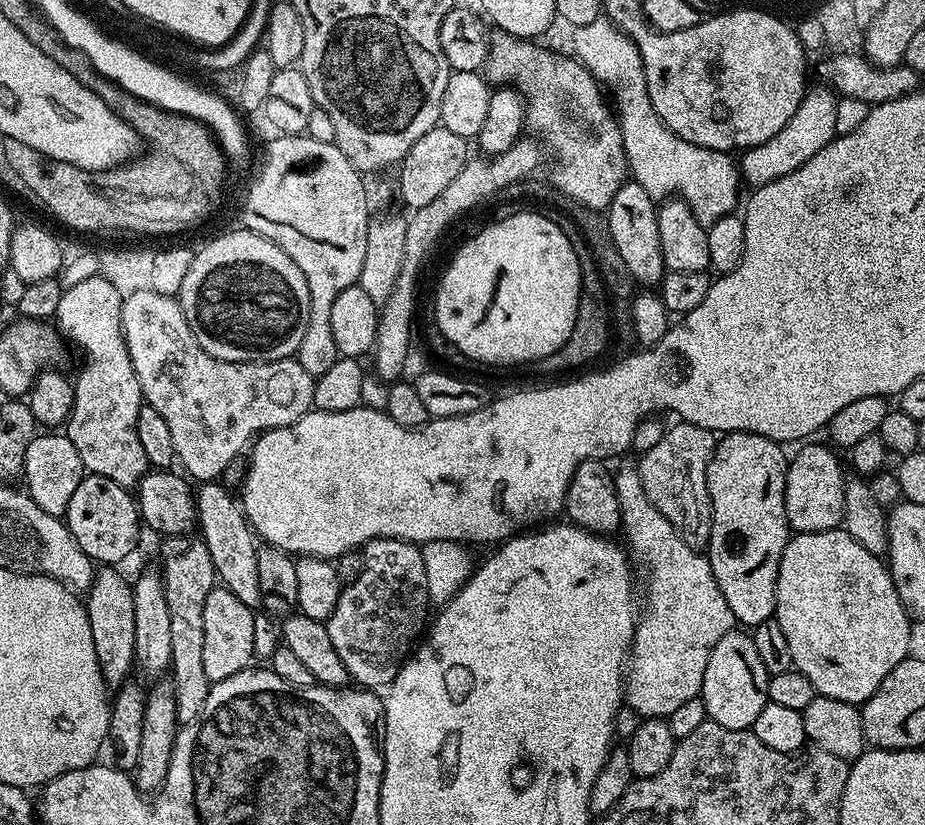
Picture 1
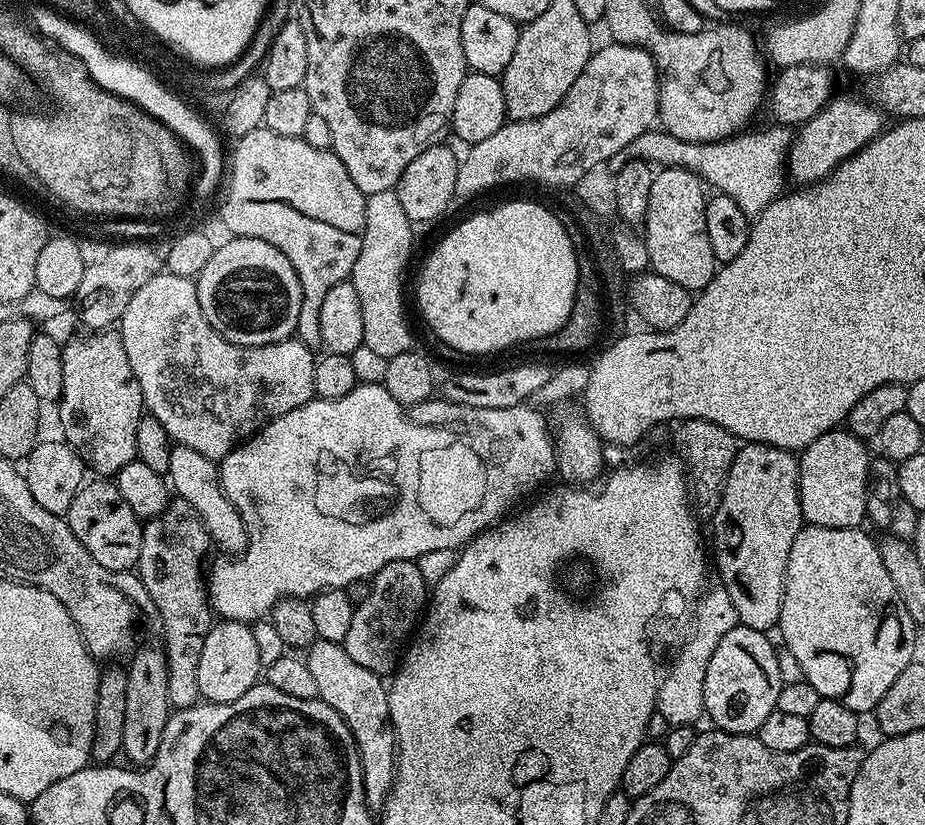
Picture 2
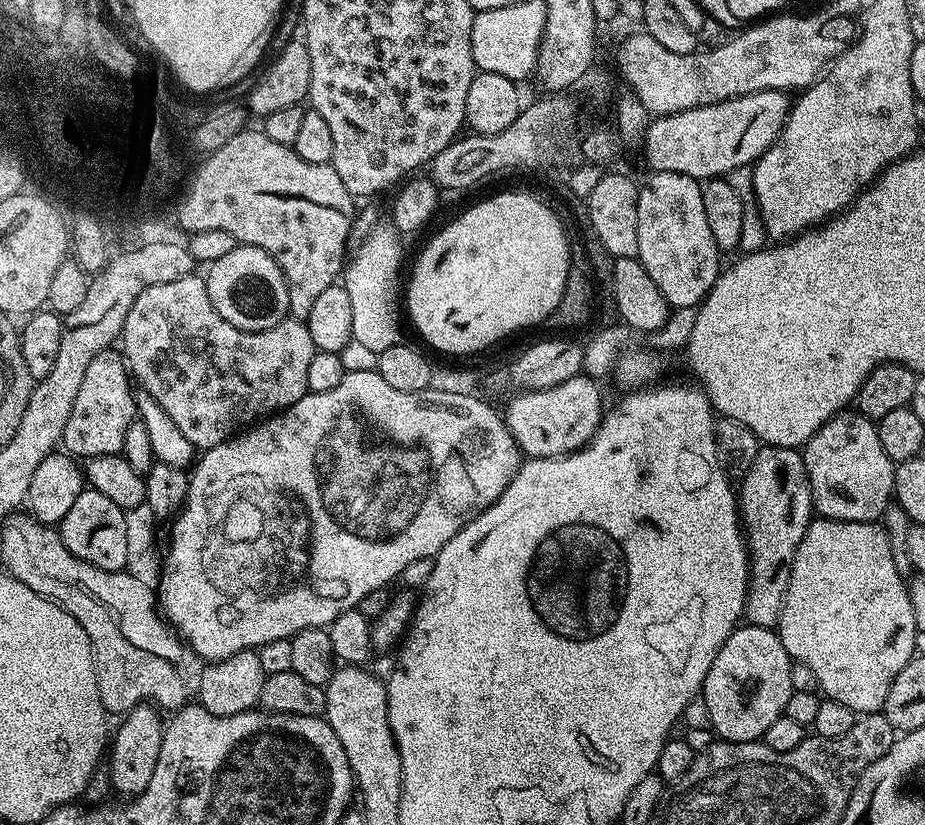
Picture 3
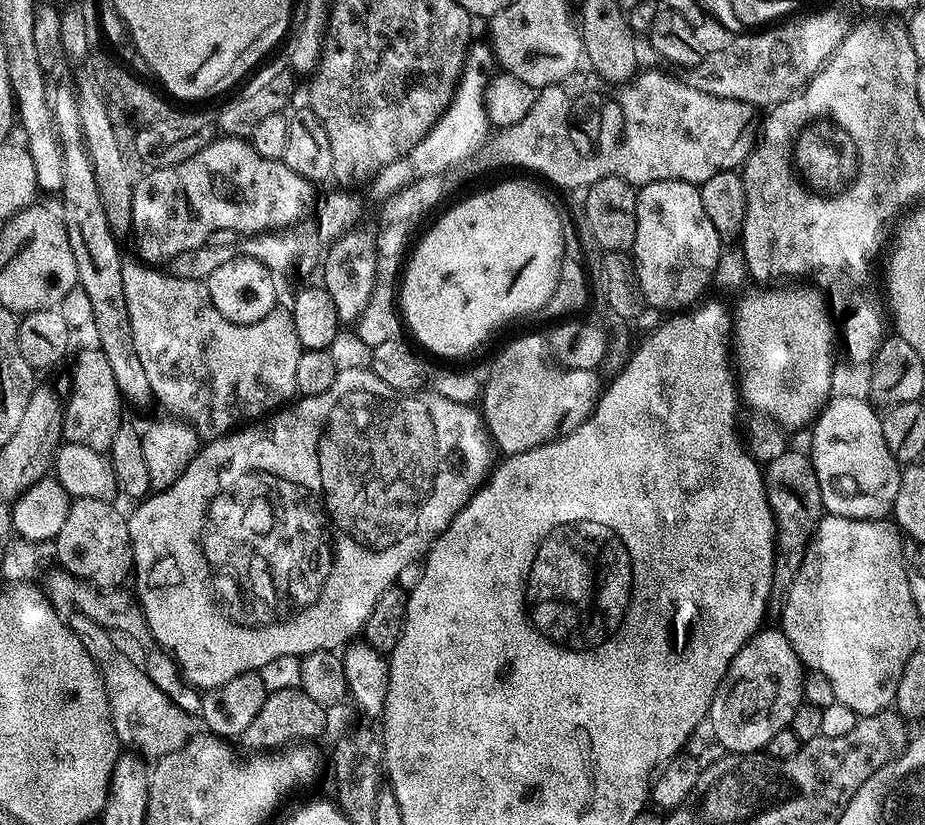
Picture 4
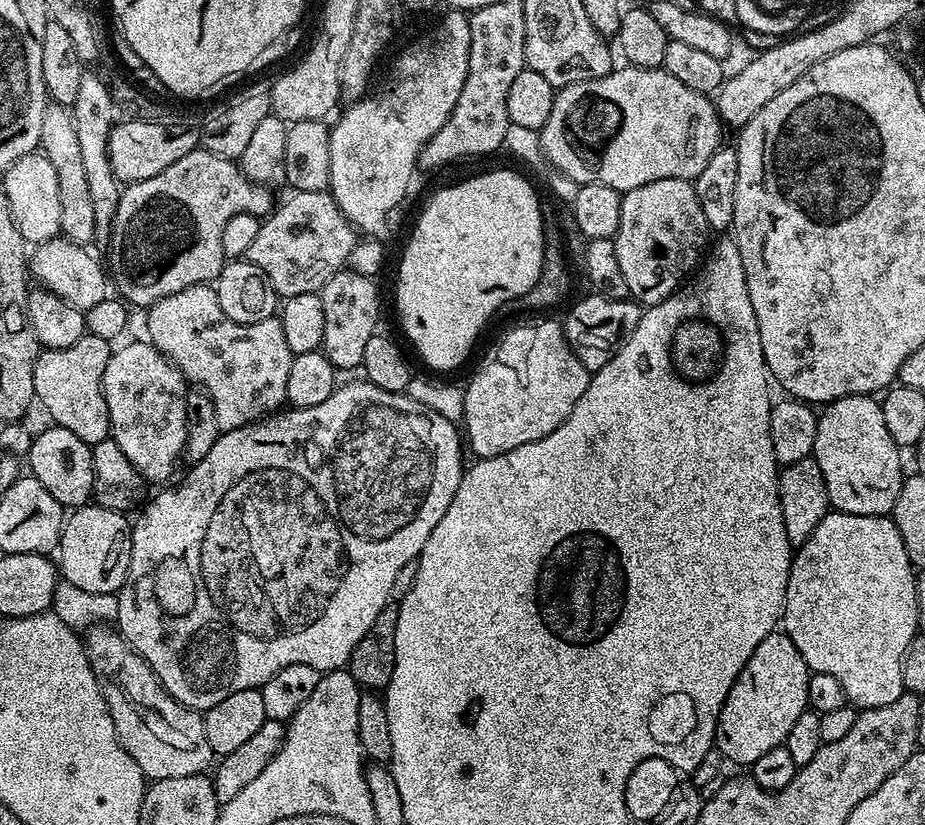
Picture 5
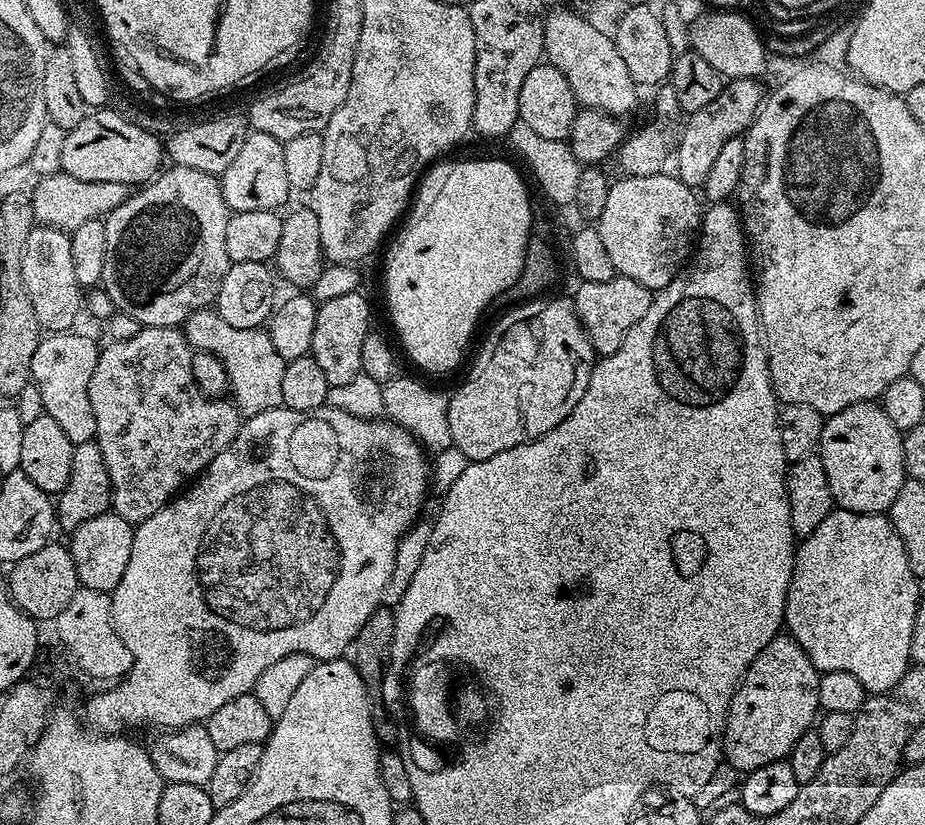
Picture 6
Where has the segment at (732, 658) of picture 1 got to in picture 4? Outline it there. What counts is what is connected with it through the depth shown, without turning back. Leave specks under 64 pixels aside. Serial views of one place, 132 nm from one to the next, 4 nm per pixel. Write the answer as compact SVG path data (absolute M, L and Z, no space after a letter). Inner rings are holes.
M761 630L750 637L730 662L708 711L712 732L723 751L760 752L778 730L789 727L794 710L804 703L805 675L806 669L783 631Z

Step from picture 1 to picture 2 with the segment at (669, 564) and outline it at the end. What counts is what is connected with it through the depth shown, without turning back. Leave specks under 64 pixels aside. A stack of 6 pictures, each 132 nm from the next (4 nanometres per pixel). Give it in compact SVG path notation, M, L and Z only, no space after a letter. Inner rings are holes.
M716 586L716 589L712 593L710 592L699 601L698 607L695 609L696 630L694 636L675 658L668 676L665 680L663 677L657 689L657 711L659 715L662 714L663 718L668 721L666 723L671 727L689 727L695 725L694 722L700 718L703 719L705 715L706 666L709 665L718 642L726 633L738 627L734 602L730 602L730 594L726 594L723 586Z

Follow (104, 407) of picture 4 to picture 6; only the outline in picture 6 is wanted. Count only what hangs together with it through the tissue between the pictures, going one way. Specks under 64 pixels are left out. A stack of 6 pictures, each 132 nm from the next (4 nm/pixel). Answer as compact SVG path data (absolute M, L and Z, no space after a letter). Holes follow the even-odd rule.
M69 330L45 335L38 350L34 350L31 383L36 384L41 394L43 415L58 422L73 446L96 439L94 406L90 406L90 374L98 366L100 349L99 343L83 336L80 330Z

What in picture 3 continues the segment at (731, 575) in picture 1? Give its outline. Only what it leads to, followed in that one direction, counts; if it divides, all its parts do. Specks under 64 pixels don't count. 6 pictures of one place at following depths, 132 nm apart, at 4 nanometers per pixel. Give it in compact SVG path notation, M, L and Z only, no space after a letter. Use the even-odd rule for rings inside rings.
M761 447L758 455L751 457L748 473L738 484L738 511L742 521L744 539L748 545L748 593L744 603L744 616L749 625L775 629L780 622L780 611L788 589L794 554L814 519L812 491L803 455L794 448Z

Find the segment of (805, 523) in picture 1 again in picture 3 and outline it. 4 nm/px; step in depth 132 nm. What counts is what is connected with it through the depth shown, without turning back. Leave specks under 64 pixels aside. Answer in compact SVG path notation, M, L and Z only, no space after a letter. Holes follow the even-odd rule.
M859 411L831 416L803 445L802 455L815 511L830 520L876 522L890 505L896 487L893 460L882 450L876 424Z

